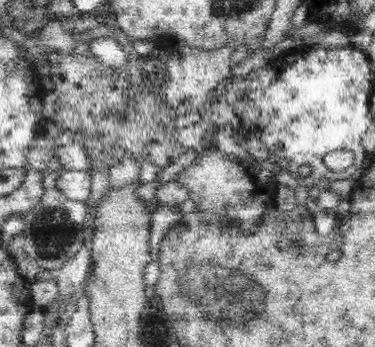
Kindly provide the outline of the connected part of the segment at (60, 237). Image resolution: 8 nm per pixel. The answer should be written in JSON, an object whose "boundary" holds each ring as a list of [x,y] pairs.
{"boundary":[[[56,187],[45,190],[42,200],[21,215],[24,222],[24,250],[40,269],[54,273],[80,252],[83,242],[86,202],[70,200]]]}

